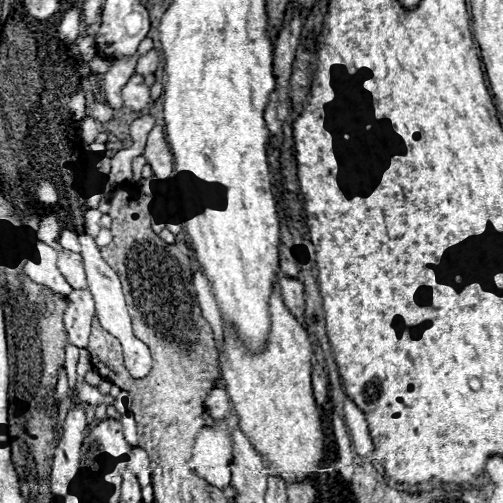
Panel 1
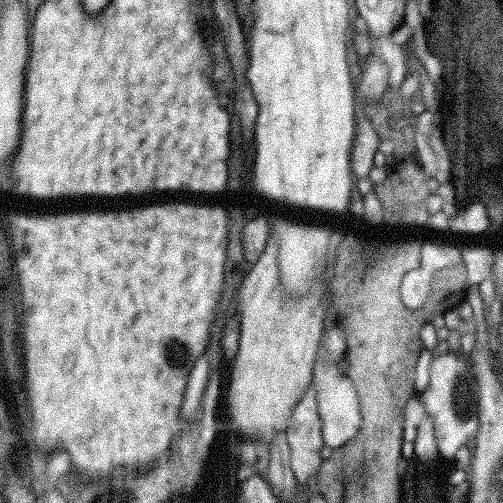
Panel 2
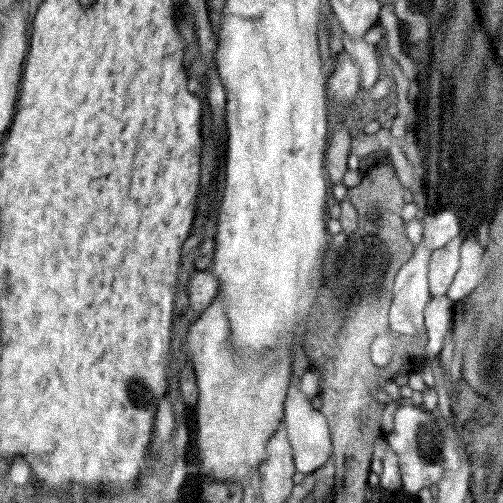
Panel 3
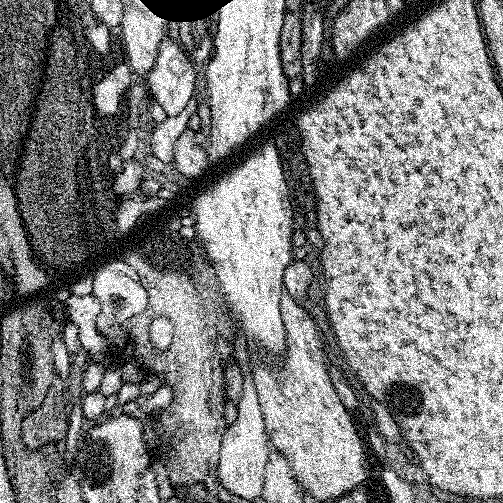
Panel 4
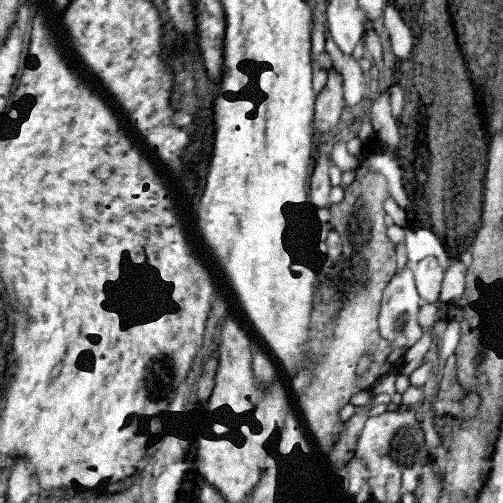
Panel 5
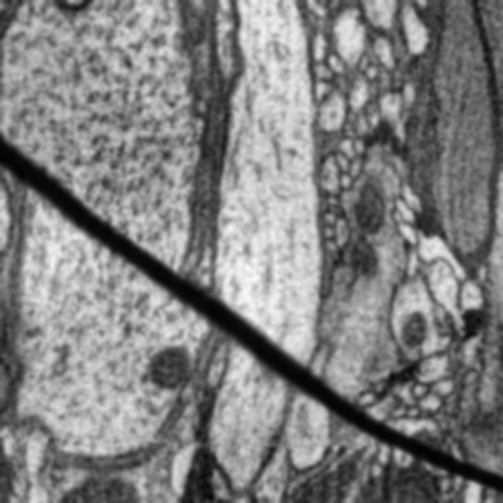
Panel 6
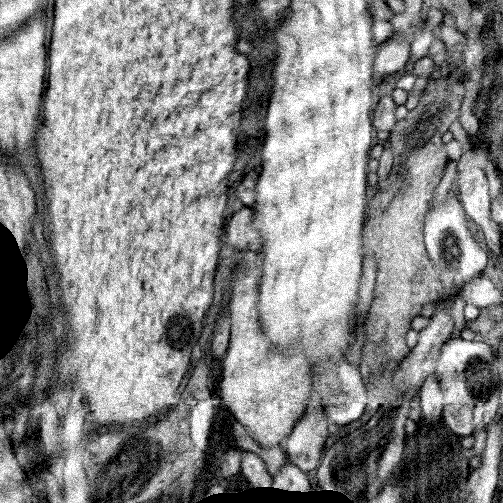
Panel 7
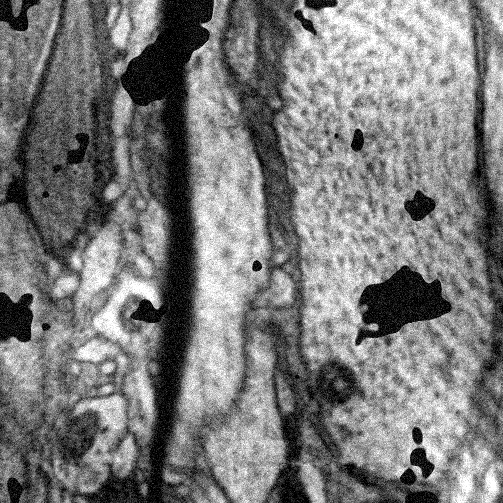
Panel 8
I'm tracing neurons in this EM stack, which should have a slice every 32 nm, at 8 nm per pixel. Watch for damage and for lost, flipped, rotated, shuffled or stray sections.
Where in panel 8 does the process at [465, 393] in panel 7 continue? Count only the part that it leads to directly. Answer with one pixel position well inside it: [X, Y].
[93, 429]

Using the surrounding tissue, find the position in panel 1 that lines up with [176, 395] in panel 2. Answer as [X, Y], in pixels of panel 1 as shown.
[375, 427]

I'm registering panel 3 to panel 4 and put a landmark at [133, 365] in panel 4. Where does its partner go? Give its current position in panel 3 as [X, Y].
[401, 373]

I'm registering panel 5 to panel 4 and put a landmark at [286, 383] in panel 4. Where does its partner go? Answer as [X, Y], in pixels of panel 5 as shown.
[259, 386]

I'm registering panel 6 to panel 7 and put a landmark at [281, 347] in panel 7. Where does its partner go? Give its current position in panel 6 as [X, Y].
[268, 381]

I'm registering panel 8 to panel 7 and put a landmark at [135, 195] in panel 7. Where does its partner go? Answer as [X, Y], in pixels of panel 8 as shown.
[391, 261]

